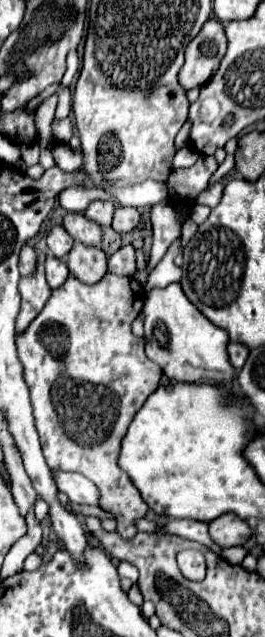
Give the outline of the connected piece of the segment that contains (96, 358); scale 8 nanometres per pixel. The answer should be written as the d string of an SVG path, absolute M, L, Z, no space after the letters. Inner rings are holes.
M107 273L99 283L95 285L85 285L81 283L77 277L69 275L65 283L57 289L52 291L49 301L45 305L45 309L39 313L39 317L33 321L33 325L29 325L29 329L25 329L25 333L17 335L17 351L19 351L19 359L23 363L24 377L28 384L29 391L31 391L31 405L33 405L33 417L35 417L35 427L39 431L39 439L41 439L41 447L43 447L43 455L47 459L47 465L51 469L59 469L59 471L77 471L81 475L85 475L87 479L91 479L95 483L95 487L101 493L101 507L109 513L113 513L115 521L117 521L117 531L123 539L133 539L137 533L137 519L143 519L149 511L149 507L145 505L139 489L133 485L133 481L127 477L127 473L121 473L121 469L117 467L117 451L121 447L121 437L127 433L129 421L133 419L133 415L141 409L141 405L145 403L145 399L159 387L159 379L161 379L161 367L153 361L149 361L145 357L143 351L143 339L135 337L131 333L131 323L133 319L141 313L143 309L143 297L145 291L141 287L141 283L135 281L135 277L125 277L125 275L113 275ZM61 377L69 377L69 387L55 387L55 383Z

